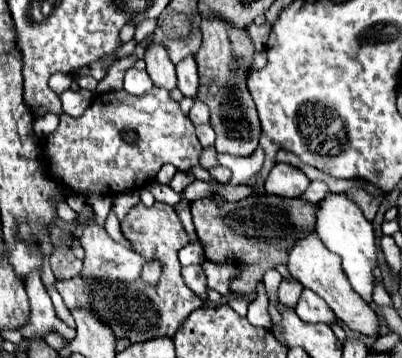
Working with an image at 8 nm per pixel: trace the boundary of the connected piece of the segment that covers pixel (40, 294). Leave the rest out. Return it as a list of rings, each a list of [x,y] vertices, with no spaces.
[[[28,274],[28,282],[24,282],[24,284],[26,284],[28,300],[30,300],[30,320],[20,328],[22,336],[40,338],[48,332],[56,332],[66,342],[70,342],[74,338],[74,330],[56,318],[52,300],[40,280],[40,274]]]

